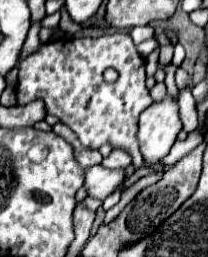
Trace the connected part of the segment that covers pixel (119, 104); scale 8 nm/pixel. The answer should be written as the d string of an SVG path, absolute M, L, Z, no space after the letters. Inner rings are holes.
M112 33L98 39L56 39L42 45L20 63L16 85L18 105L28 105L34 99L42 99L46 111L66 123L86 149L112 145L112 149L124 149L130 153L136 169L144 167L136 141L136 127L138 115L154 101L146 87L146 63L138 55L128 33ZM108 67L114 67L120 73L116 83L106 83L102 79L102 73Z

